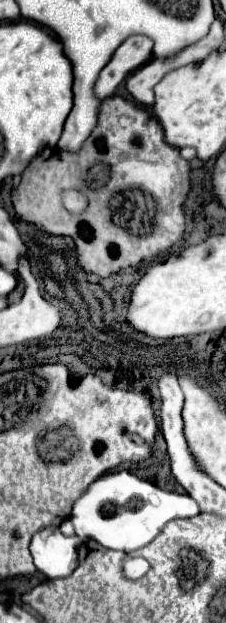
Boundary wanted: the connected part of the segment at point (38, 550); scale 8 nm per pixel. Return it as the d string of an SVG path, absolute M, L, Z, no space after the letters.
M47 526L31 540L33 564L47 578L65 578L77 568L79 544L79 536L65 536L57 526Z

